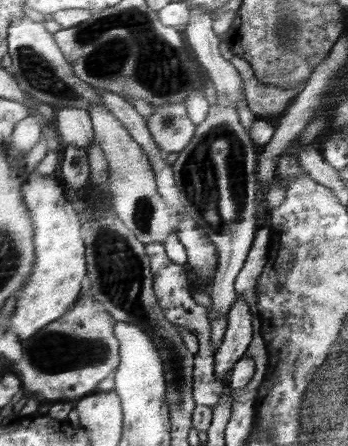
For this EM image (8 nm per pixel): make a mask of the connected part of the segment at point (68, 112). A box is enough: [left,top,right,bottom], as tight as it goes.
[57,108,96,151]

